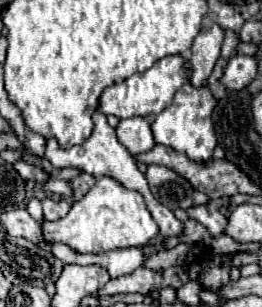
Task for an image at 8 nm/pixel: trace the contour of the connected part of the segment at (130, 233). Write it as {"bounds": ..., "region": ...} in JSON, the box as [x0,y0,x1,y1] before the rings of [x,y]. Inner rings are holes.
{"bounds":[40,177,158,253],"region":[[[100,177],[94,187],[78,201],[72,203],[66,217],[58,221],[40,221],[46,243],[64,243],[76,253],[108,253],[124,247],[144,247],[158,237],[158,225],[144,205],[138,191],[122,187],[110,177]]]}

